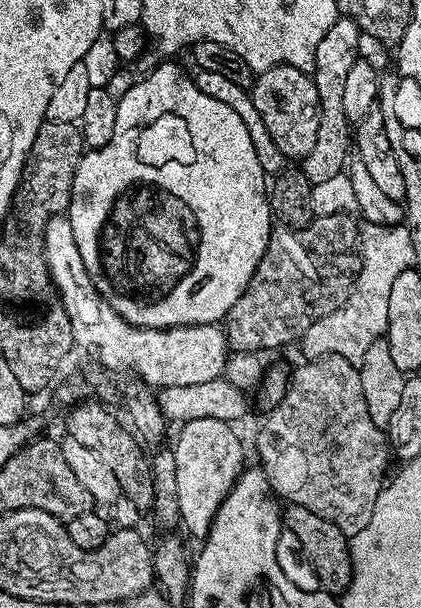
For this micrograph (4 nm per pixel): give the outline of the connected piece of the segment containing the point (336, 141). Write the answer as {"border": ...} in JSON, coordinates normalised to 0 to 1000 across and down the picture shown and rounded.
{"border":[[[805,26],[789,44],[779,44],[779,58],[760,64],[760,77],[751,77],[741,125],[760,156],[760,215],[751,215],[751,242],[741,242],[741,248],[713,271],[743,306],[815,283],[836,252],[836,202],[817,189],[817,137],[836,104],[855,97],[850,61],[855,63],[850,39],[831,28]]]}

